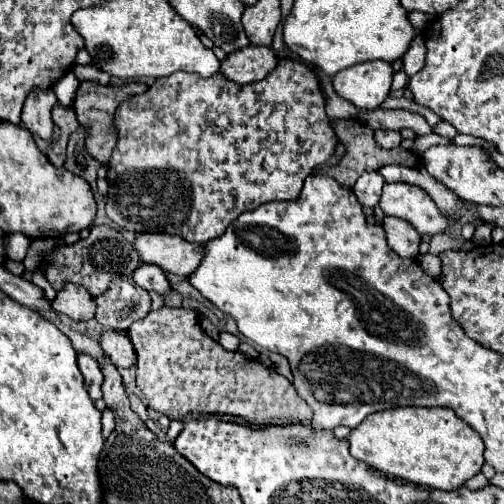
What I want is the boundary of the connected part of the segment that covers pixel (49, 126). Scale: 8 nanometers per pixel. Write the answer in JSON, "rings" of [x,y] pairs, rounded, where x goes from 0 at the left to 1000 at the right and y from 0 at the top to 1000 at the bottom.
{"rings":[[[105,175],[93,179],[65,179],[46,210],[42,242],[54,258],[65,266],[77,266],[81,274],[97,278],[105,266],[105,238],[101,238],[101,214],[113,202],[113,190]]]}

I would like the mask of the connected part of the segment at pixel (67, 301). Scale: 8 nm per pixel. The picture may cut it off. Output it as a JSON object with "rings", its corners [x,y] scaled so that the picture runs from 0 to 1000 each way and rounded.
{"rings":[[[129,563],[101,599],[101,611],[109,619],[133,623],[145,635],[181,635],[188,627],[185,591],[153,563]]]}

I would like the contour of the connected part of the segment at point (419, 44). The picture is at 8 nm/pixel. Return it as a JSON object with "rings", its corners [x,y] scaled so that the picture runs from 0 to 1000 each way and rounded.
{"rings":[[[827,71],[815,87],[815,95],[808,99],[808,107],[800,111],[800,139],[808,151],[827,147],[843,127],[843,87],[839,83],[843,79],[835,71]]]}

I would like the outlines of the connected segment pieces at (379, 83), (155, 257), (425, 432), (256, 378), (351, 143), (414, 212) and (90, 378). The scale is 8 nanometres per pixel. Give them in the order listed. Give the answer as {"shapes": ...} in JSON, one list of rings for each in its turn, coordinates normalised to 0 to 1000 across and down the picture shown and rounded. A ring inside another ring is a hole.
{"shapes":[[[[744,119],[720,123],[669,143],[661,155],[665,183],[712,218],[740,218],[772,190],[780,139],[772,127]]],[[[276,464],[268,480],[284,520],[304,520],[335,544],[379,548],[407,508],[399,484],[379,484],[335,464]]],[[[780,810],[728,825],[692,861],[696,901],[752,937],[804,956],[903,972],[958,925],[958,873],[891,810]]],[[[323,607],[264,639],[256,667],[272,694],[272,766],[292,786],[296,810],[331,821],[339,833],[427,817],[478,825],[510,845],[593,841],[621,829],[617,810],[569,750],[419,675],[403,659],[387,615]]],[[[661,238],[657,242],[669,274],[677,278],[677,286],[685,286],[685,306],[681,313],[665,325],[665,329],[653,329],[645,337],[649,349],[665,353],[677,369],[685,373],[700,373],[700,365],[708,361],[708,353],[720,345],[720,341],[736,341],[736,337],[752,337],[756,329],[764,325],[796,325],[796,329],[831,329],[831,310],[815,298],[800,298],[796,290],[792,294],[780,294],[780,298],[764,298],[764,294],[752,294],[748,282],[740,278],[740,258],[736,254],[724,254],[720,246],[708,246],[708,238]]],[[[768,361],[752,409],[764,429],[784,429],[808,437],[839,468],[859,468],[879,460],[891,440],[863,409],[859,393],[831,369],[804,361]]],[[[157,698],[153,706],[153,722],[157,722],[157,734],[169,750],[169,770],[177,778],[177,786],[185,794],[196,794],[200,790],[200,762],[204,762],[204,742],[196,734],[196,722],[192,714],[185,714],[177,702],[169,698]]]]}

